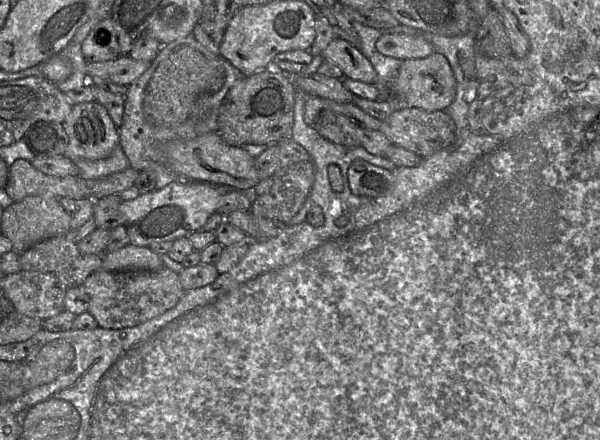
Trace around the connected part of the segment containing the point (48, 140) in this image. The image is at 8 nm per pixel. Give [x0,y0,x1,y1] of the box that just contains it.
[22,120,69,157]

